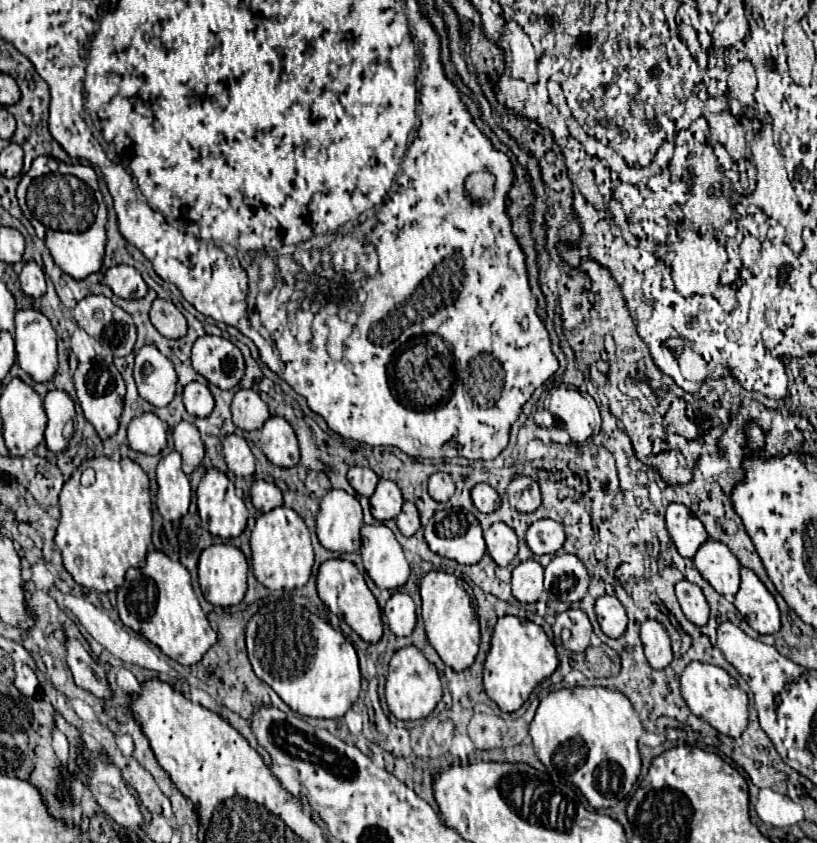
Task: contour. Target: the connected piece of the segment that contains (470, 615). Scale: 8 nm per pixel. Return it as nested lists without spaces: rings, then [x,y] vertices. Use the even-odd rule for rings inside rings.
[[[429,571],[421,579],[421,615],[427,629],[427,639],[433,649],[439,653],[445,665],[453,671],[463,671],[471,667],[479,651],[479,621],[477,621],[477,603],[473,589],[459,577],[445,571]]]

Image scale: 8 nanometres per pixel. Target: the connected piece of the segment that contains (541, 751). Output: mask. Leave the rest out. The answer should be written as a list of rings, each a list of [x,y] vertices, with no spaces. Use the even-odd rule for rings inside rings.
[[[607,687],[551,691],[541,699],[529,725],[539,761],[579,787],[595,809],[613,807],[631,793],[641,771],[641,755],[637,749],[641,733],[639,713],[631,707],[629,699],[621,691]]]

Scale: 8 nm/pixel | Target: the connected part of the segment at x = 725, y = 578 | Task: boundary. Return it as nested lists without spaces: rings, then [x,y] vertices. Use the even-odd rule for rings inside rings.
[[[707,539],[699,547],[693,561],[695,561],[695,567],[699,569],[699,573],[703,575],[703,579],[707,579],[717,593],[725,595],[729,601],[735,597],[735,593],[739,589],[741,563],[729,551],[727,545]]]

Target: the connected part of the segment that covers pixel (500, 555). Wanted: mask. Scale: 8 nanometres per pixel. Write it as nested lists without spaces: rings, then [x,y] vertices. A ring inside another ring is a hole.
[[[493,523],[489,527],[489,531],[483,533],[483,537],[485,537],[485,543],[487,543],[489,555],[493,557],[493,561],[497,565],[505,567],[515,559],[519,539],[517,539],[515,531],[507,523]]]

